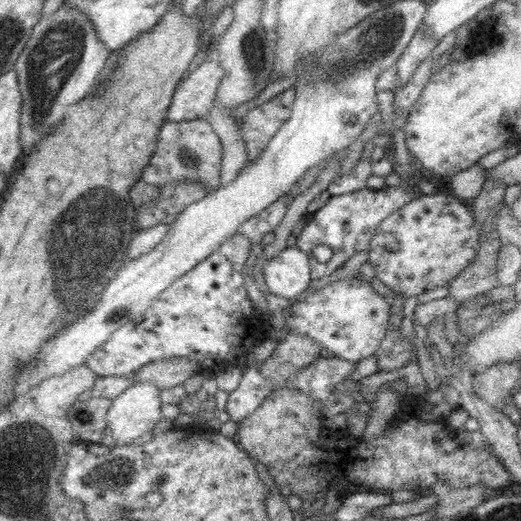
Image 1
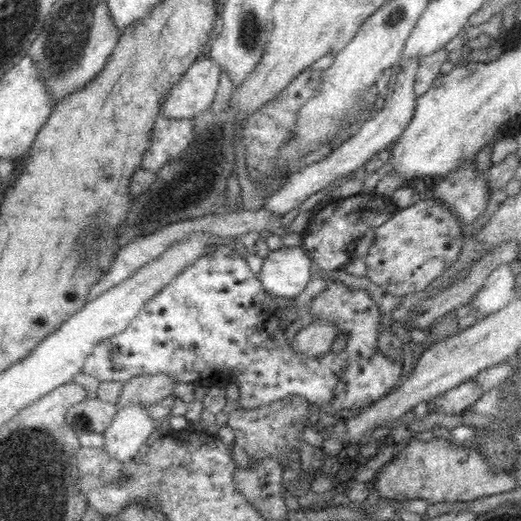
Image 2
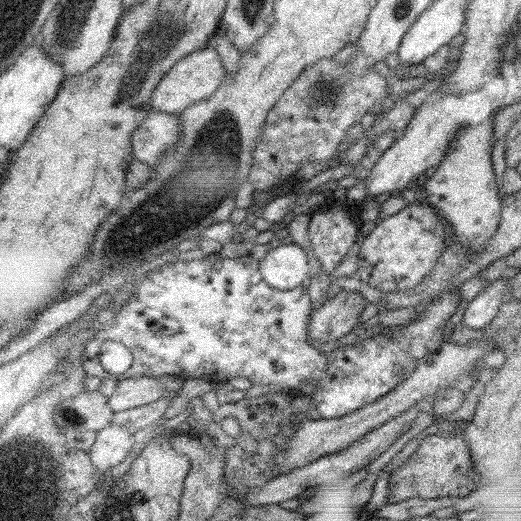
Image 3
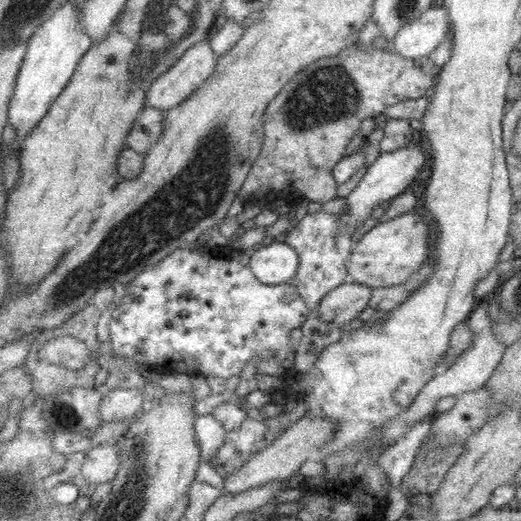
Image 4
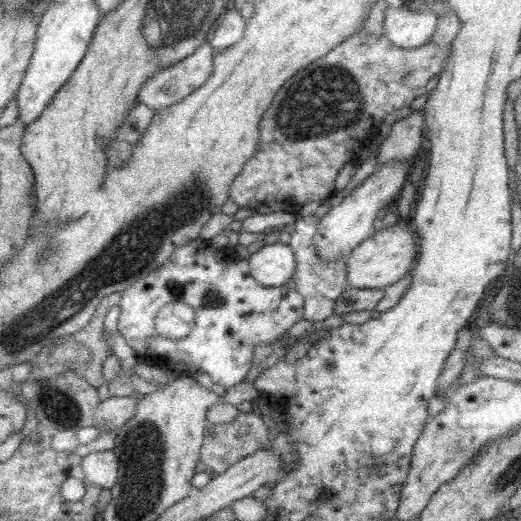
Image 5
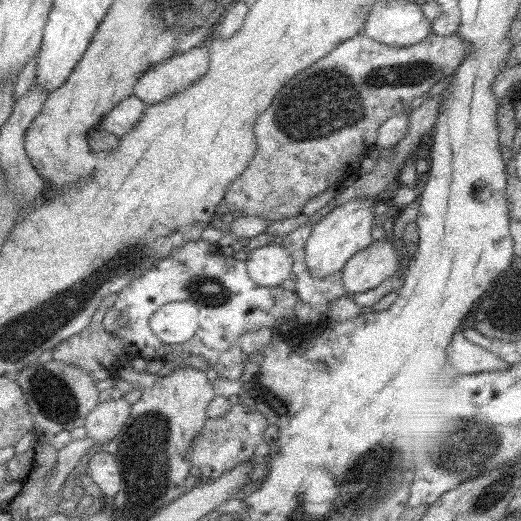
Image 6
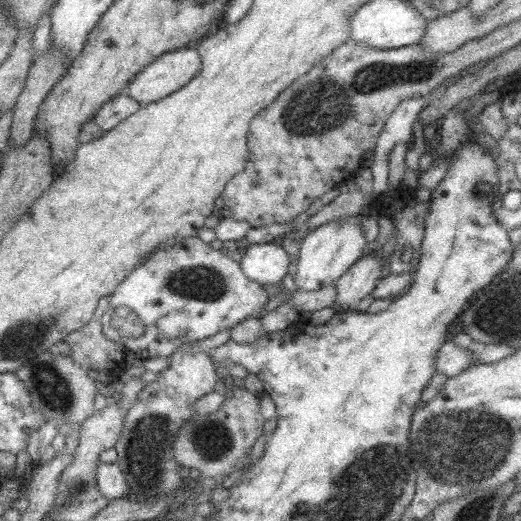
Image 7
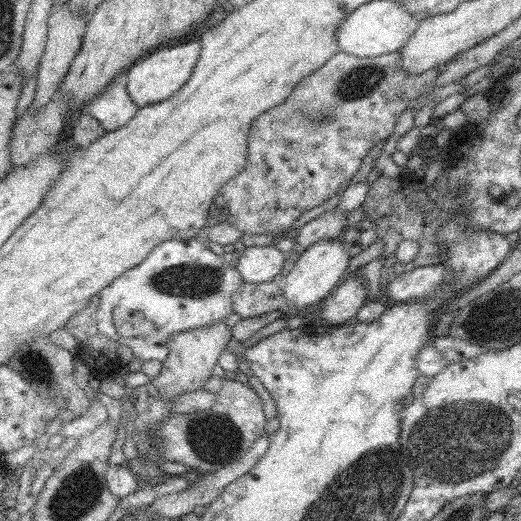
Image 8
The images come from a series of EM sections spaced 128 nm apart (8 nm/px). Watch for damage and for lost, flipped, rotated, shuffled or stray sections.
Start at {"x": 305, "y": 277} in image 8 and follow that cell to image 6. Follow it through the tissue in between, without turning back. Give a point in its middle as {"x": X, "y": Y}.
{"x": 347, "y": 232}

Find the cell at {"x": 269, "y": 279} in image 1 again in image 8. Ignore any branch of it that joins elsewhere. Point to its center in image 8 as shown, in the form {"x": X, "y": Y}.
{"x": 261, "y": 264}

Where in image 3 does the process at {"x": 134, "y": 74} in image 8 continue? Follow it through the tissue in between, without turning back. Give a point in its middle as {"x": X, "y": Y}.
{"x": 199, "y": 76}

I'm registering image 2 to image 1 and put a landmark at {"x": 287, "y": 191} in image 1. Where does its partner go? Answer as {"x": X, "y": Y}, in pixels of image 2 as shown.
{"x": 289, "y": 191}

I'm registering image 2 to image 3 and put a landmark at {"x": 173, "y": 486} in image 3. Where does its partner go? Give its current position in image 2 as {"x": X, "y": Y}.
{"x": 175, "y": 492}

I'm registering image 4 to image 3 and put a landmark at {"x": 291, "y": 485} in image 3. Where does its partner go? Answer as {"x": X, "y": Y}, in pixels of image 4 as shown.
{"x": 295, "y": 482}

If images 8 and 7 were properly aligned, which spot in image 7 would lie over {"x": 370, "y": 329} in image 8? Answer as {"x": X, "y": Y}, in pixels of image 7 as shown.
{"x": 374, "y": 325}

